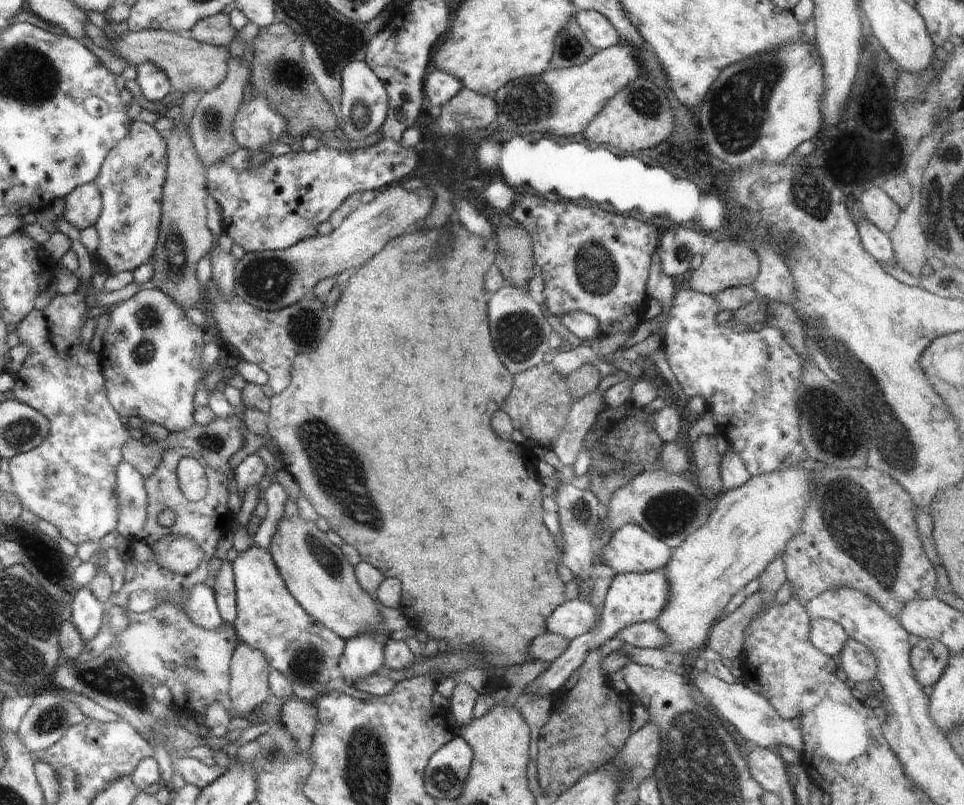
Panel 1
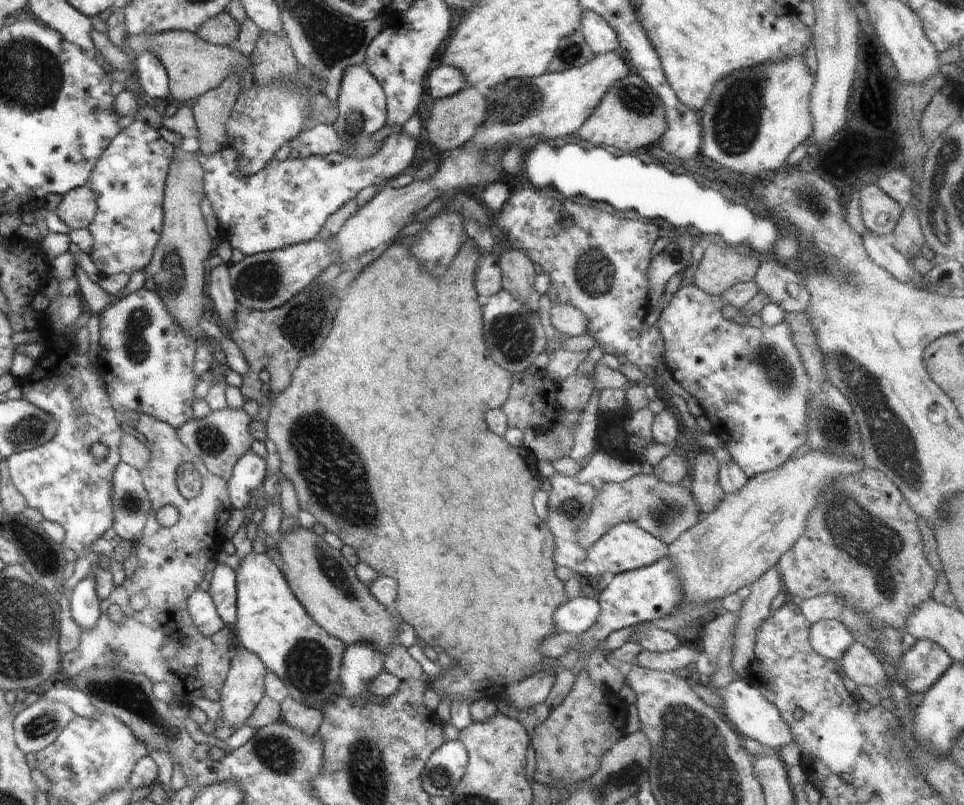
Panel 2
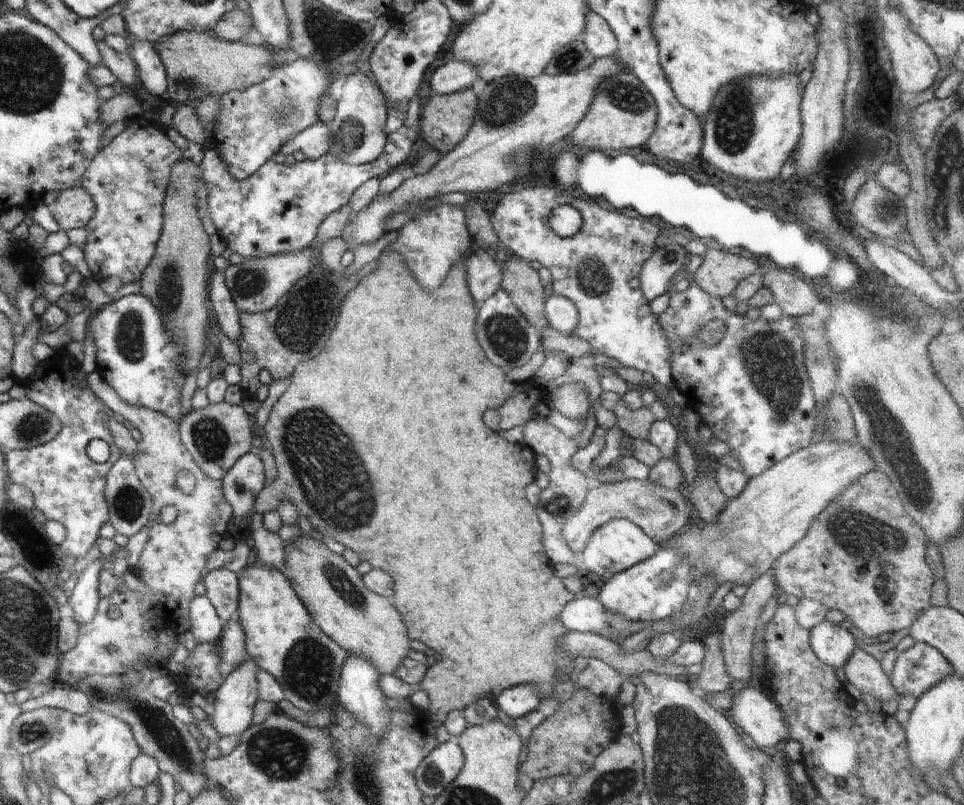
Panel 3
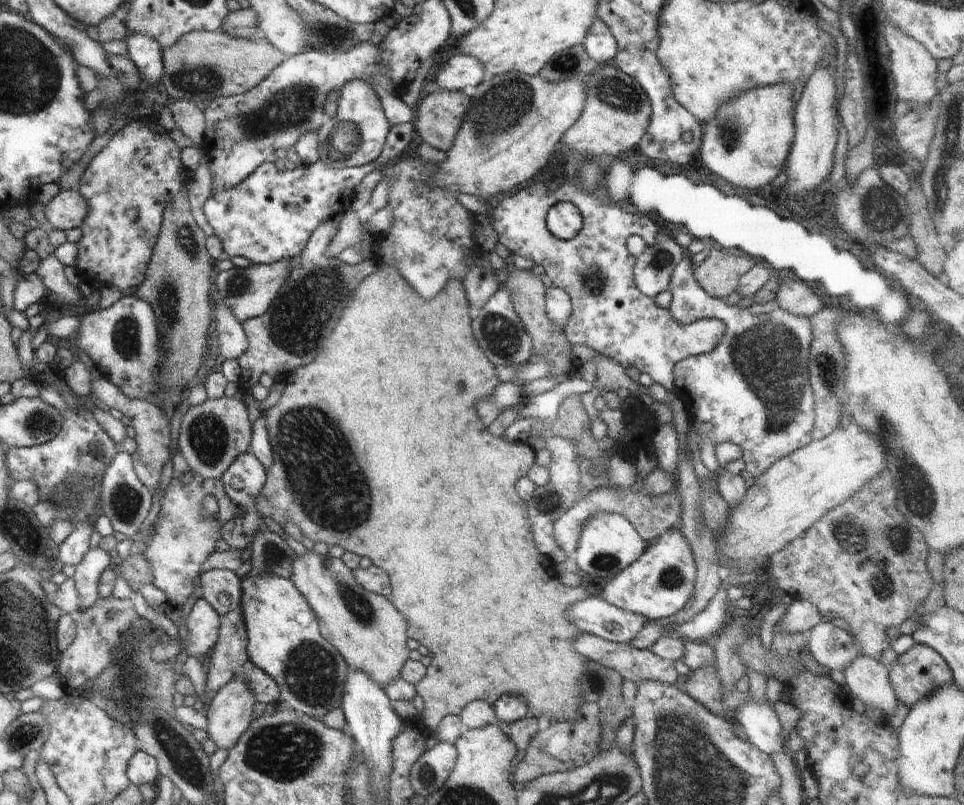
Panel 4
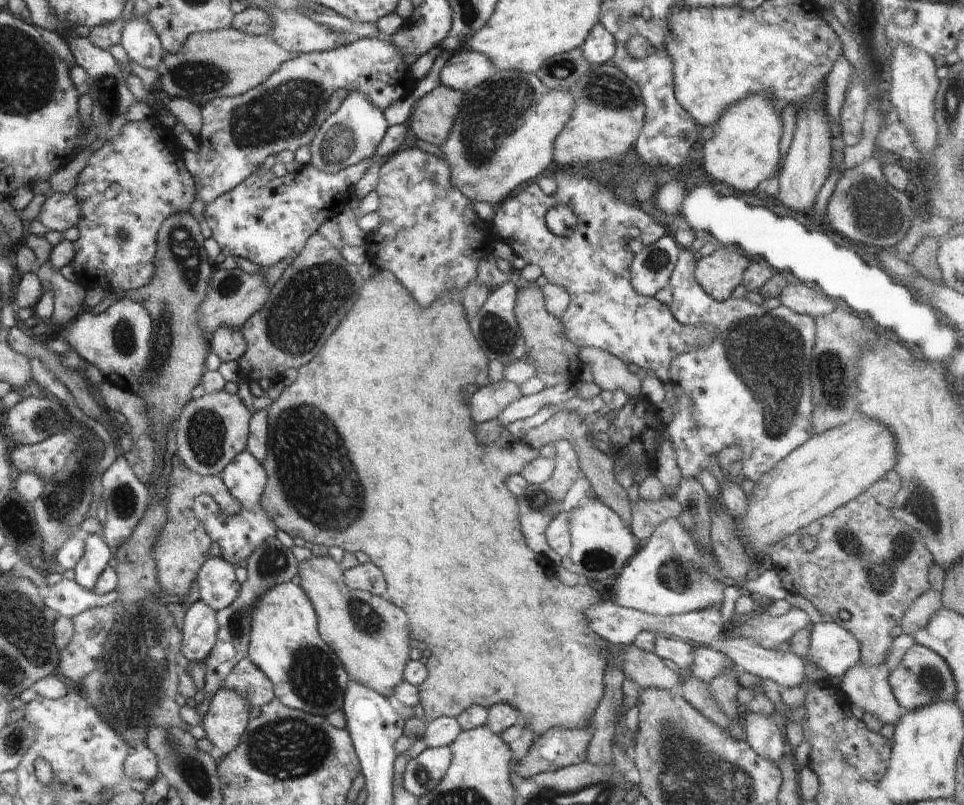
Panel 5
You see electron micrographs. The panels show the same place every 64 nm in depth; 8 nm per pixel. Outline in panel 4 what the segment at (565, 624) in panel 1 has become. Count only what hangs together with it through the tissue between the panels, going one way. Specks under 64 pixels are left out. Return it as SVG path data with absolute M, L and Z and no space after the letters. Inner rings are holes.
M594 595L575 602L566 614L582 633L586 631L607 641L628 644L648 621L642 615L626 612Z

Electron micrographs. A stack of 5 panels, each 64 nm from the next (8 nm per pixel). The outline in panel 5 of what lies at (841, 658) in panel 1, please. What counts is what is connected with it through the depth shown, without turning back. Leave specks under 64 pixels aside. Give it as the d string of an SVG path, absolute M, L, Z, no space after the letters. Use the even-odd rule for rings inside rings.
M858 661L846 671L841 685L852 703L875 714L884 724L896 723L905 711L890 688L889 672L886 663L867 665Z

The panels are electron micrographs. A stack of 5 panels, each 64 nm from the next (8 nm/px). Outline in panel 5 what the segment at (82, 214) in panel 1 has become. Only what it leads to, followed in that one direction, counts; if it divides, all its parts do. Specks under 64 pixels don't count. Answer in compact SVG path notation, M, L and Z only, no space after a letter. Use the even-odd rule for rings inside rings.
M54 193L46 197L35 220L40 221L47 230L63 233L80 218L81 204L72 193Z

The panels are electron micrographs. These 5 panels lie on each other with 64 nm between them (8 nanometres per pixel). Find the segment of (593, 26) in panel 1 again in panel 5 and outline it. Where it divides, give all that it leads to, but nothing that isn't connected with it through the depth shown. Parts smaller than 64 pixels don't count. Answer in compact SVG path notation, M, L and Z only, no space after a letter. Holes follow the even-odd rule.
M602 23L594 25L588 38L582 43L583 55L592 66L608 63L615 55L616 41Z

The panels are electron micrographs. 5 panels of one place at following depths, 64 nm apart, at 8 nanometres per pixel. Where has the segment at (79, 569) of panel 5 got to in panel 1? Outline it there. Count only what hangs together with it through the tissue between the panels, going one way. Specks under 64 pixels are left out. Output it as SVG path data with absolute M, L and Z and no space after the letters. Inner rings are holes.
M79 587L71 602L70 621L79 630L83 640L87 643L89 639L98 634L105 617L103 603L101 603L93 592L87 587Z

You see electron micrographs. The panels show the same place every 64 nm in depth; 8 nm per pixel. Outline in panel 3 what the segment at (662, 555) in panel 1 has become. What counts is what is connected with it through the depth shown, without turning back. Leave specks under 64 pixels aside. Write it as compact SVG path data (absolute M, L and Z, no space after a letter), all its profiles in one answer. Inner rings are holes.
M614 519L598 527L580 552L579 561L582 568L604 575L606 572L616 574L648 560L665 544L655 543L639 526L626 519Z

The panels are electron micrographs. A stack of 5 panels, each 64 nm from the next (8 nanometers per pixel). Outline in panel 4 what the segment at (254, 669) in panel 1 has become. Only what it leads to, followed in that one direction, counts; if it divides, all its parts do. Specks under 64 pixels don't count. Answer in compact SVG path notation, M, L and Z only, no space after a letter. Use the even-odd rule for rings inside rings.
M242 677L232 678L213 696L208 711L205 711L209 722L206 731L218 748L230 748L241 738L243 732L253 721L252 706L256 701L249 684Z

